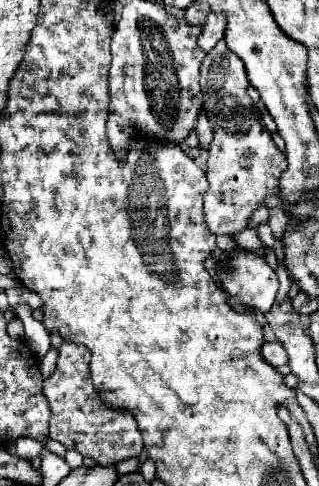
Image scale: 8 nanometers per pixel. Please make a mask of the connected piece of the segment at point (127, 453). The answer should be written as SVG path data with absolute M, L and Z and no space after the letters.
M63 341L55 371L43 383L43 395L47 397L51 409L49 439L69 445L69 449L79 451L83 457L93 457L99 465L109 465L129 457L139 457L143 449L143 439L137 421L133 419L133 415L129 415L129 411L109 407L95 393L89 373L87 347Z

